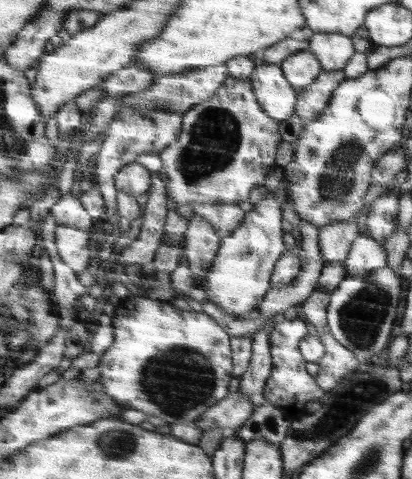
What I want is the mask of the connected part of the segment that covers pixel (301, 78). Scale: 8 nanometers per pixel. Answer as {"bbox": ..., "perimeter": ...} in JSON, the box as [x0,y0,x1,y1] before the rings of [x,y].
{"bbox":[280,49,323,95],"perimeter":[[[308,49],[291,55],[280,66],[287,82],[295,87],[299,95],[313,84],[323,72],[322,63]]]}

